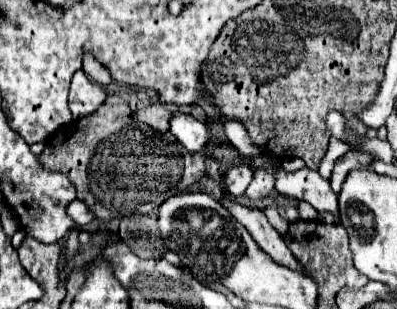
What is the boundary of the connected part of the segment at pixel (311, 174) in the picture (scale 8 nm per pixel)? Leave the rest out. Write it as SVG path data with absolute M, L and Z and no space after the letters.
M303 167L295 173L285 173L283 169L279 169L275 189L285 197L309 201L319 213L325 213L325 211L333 213L335 223L339 223L337 195L333 193L329 181L323 179L317 171Z

